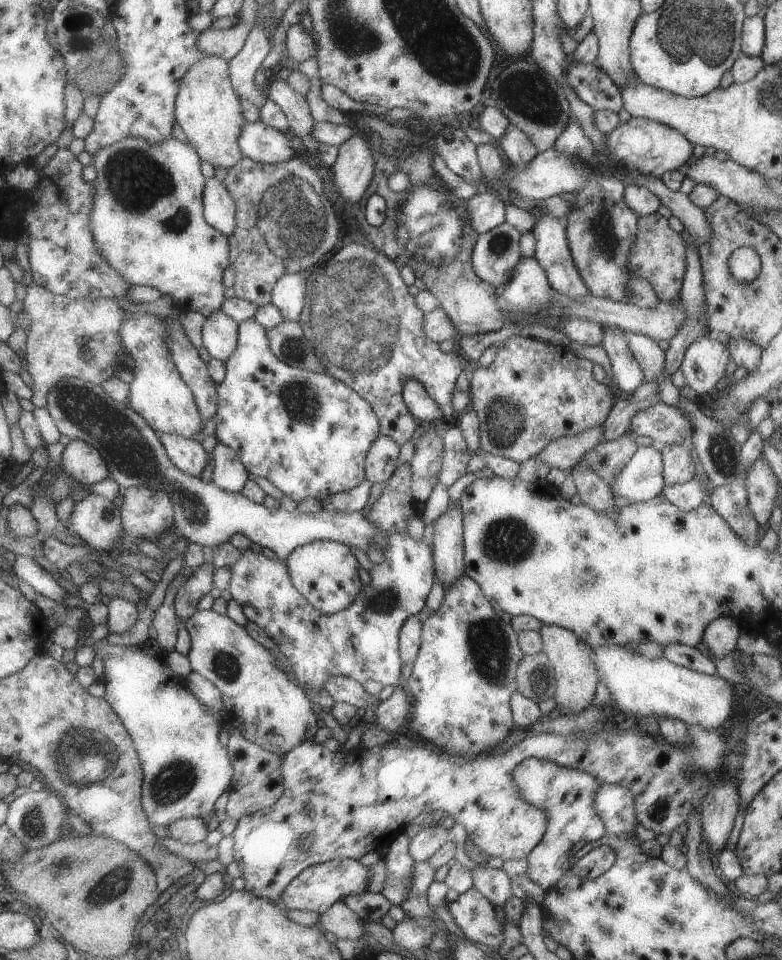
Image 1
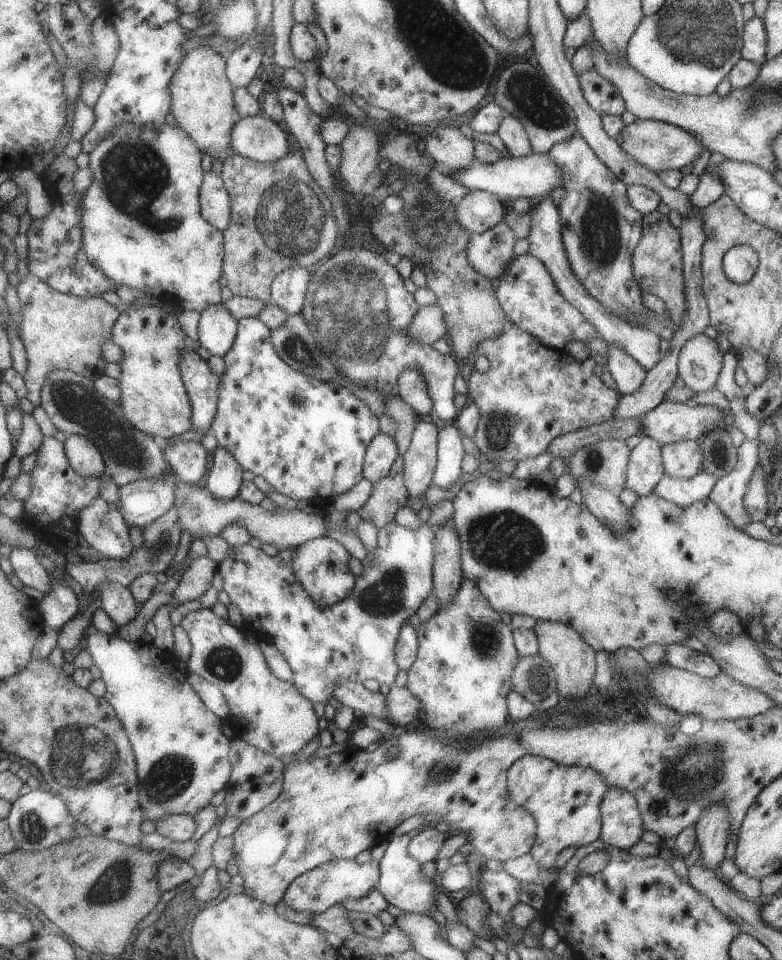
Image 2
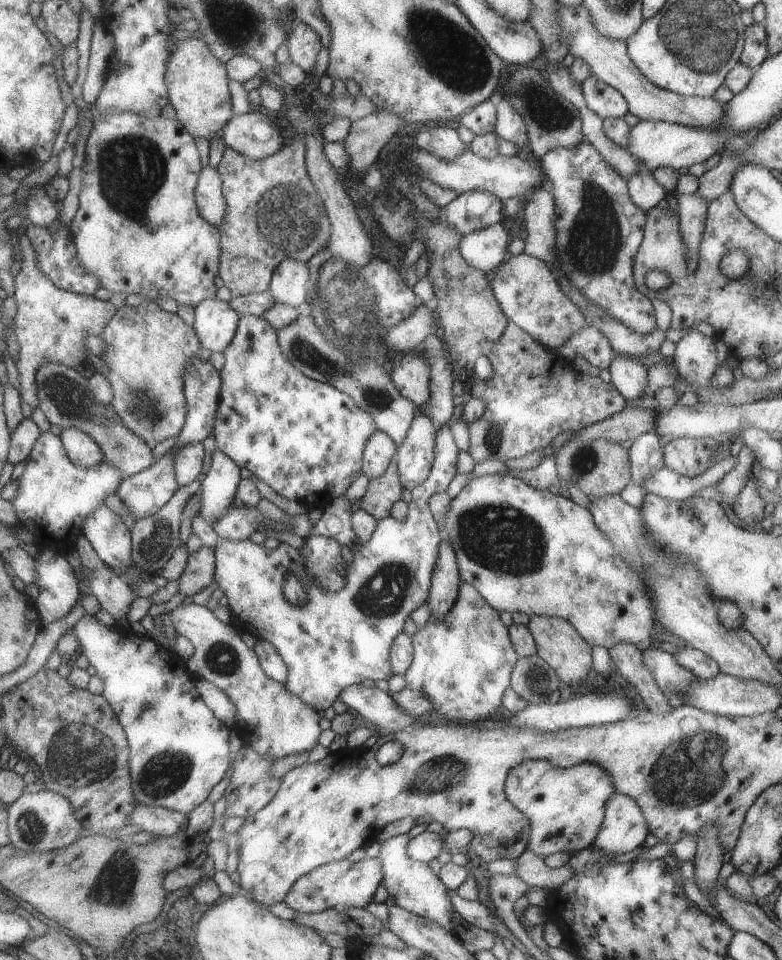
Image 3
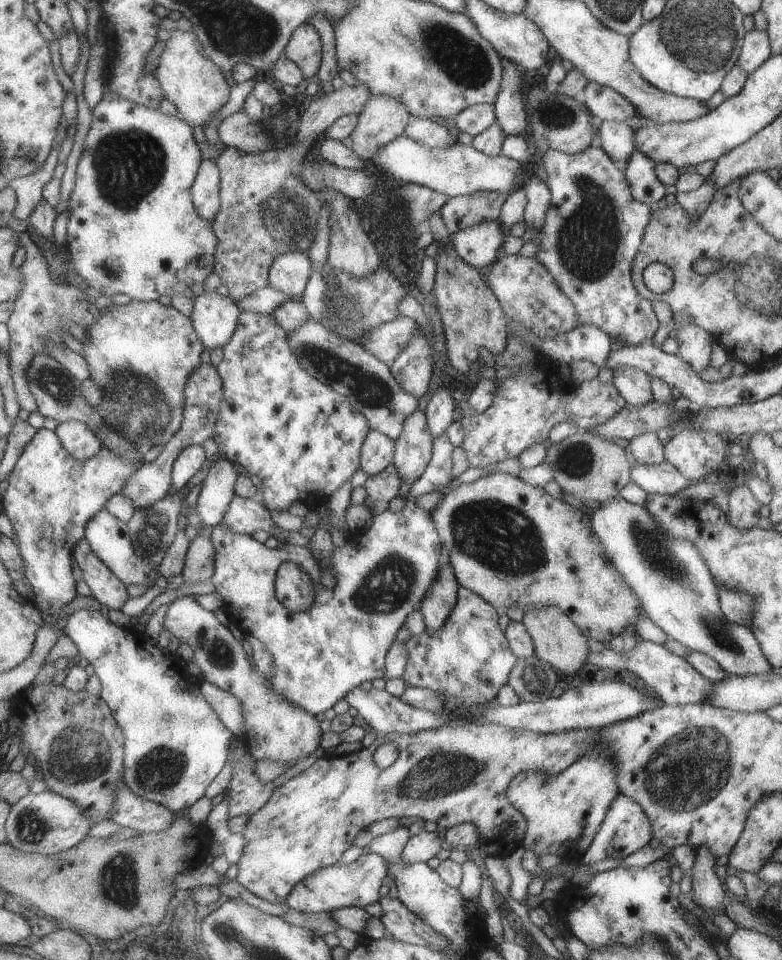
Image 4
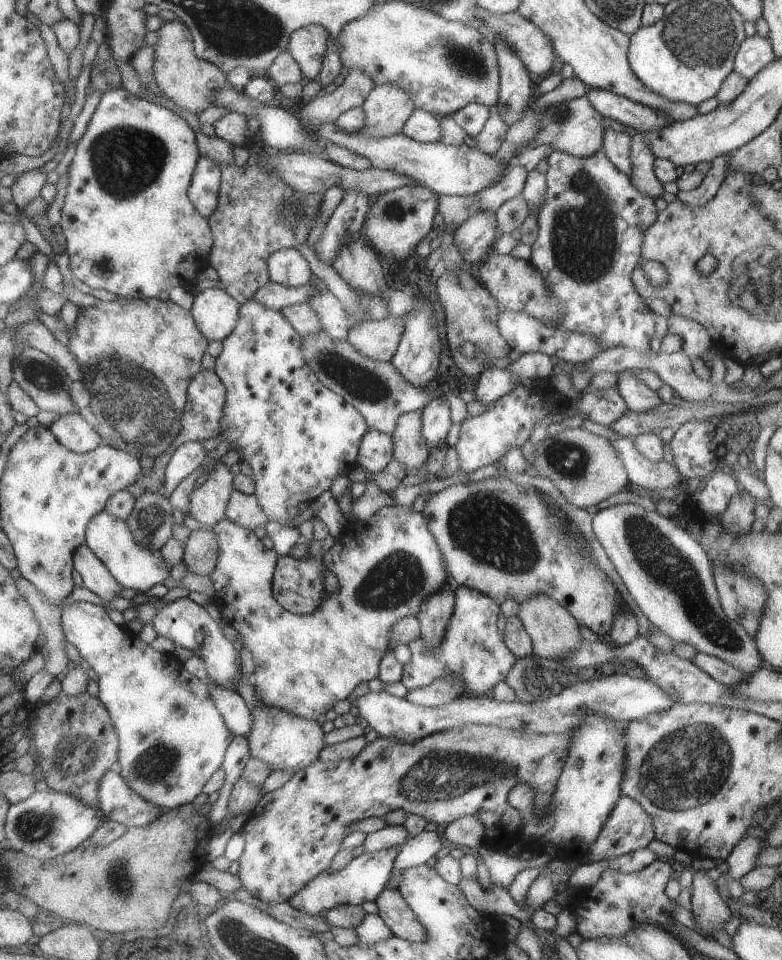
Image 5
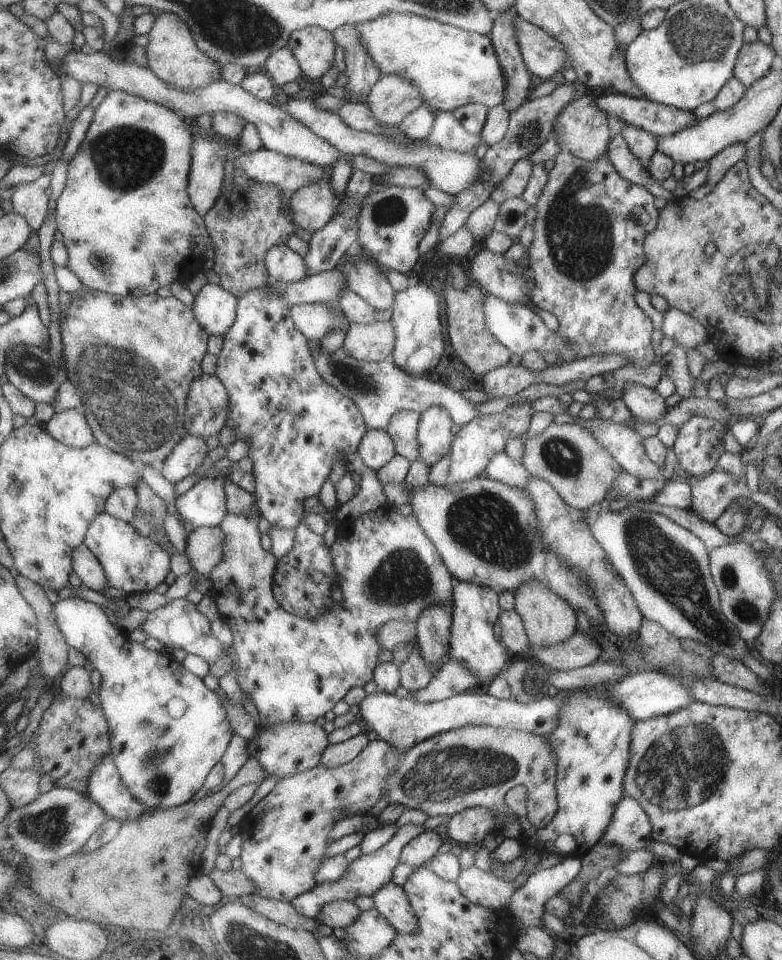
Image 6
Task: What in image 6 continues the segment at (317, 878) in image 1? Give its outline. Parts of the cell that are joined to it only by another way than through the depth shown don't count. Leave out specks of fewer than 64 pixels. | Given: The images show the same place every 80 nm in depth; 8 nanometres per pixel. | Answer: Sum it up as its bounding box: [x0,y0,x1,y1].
[290,825,423,919]

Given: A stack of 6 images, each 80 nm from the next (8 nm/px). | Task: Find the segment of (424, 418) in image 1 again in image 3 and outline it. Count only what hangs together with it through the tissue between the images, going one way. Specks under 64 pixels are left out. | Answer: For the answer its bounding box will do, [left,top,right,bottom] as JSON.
[389,352,430,409]

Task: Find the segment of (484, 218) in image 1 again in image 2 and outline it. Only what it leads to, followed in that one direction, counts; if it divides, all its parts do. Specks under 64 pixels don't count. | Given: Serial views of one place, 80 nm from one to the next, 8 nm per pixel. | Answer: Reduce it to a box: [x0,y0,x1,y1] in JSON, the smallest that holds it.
[451,189,508,234]

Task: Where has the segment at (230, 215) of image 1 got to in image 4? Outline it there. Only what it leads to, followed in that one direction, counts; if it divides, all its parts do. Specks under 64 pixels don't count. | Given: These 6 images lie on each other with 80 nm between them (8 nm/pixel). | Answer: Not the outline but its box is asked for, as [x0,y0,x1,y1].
[191,159,222,221]

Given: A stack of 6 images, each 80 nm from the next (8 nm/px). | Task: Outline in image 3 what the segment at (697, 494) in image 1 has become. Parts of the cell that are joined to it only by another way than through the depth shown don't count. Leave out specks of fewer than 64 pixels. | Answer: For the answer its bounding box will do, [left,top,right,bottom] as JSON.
[643,455,736,500]

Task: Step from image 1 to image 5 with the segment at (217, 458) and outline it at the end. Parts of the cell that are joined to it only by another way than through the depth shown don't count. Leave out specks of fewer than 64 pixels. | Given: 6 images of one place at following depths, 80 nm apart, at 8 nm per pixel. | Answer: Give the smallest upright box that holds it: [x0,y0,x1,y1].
[189,461,235,527]

